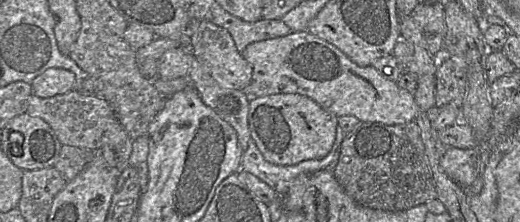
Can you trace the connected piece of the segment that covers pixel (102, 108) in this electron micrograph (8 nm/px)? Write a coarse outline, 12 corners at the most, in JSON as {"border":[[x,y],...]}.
{"border":[[76,89],[31,94],[26,112],[42,118],[62,145],[123,162],[132,140],[99,94]]}

